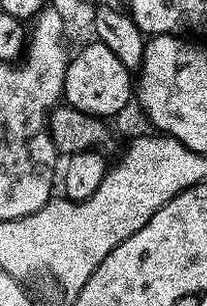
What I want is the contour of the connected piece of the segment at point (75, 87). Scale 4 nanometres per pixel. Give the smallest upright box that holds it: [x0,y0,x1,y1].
[63,40,133,120]

